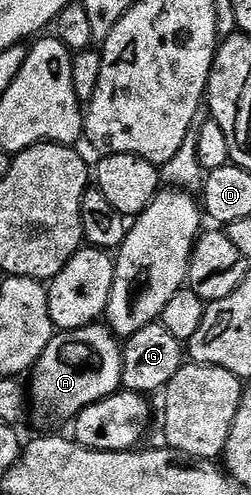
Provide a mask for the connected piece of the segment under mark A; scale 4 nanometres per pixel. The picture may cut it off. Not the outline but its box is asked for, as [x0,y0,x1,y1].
[28,323,124,419]

